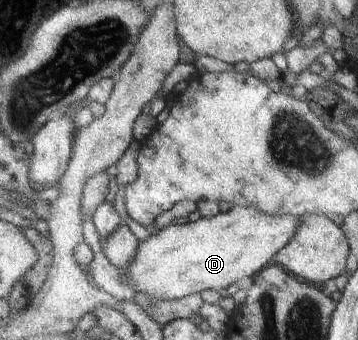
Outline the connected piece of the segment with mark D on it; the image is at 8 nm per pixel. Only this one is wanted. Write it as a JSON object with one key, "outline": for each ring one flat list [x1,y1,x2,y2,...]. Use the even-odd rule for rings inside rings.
{"outline":[[253,205,234,206,212,218,154,231,149,239,141,241,133,265,121,269,121,273,137,287,137,293,163,301,181,300,207,290,224,292,243,277,254,278,271,266,278,253,293,241,301,223,302,217,296,215,274,216]]}

